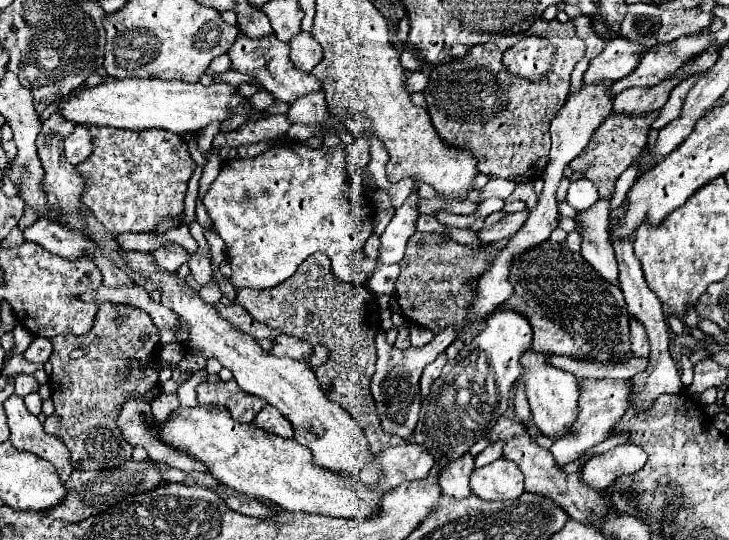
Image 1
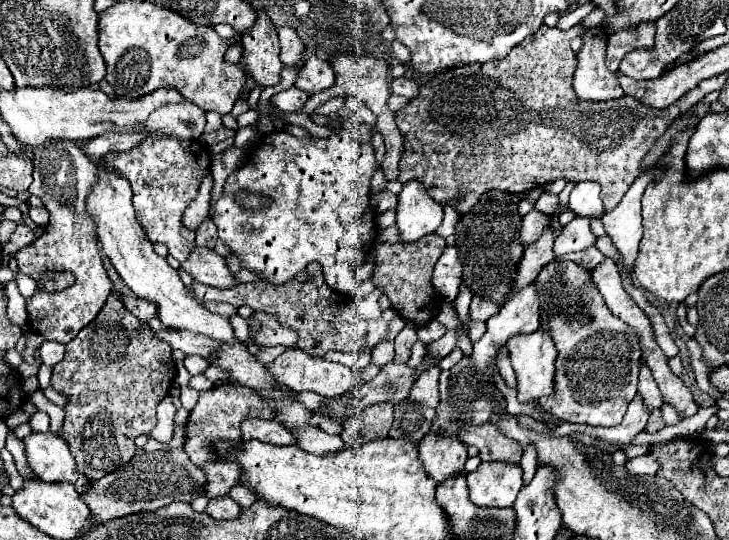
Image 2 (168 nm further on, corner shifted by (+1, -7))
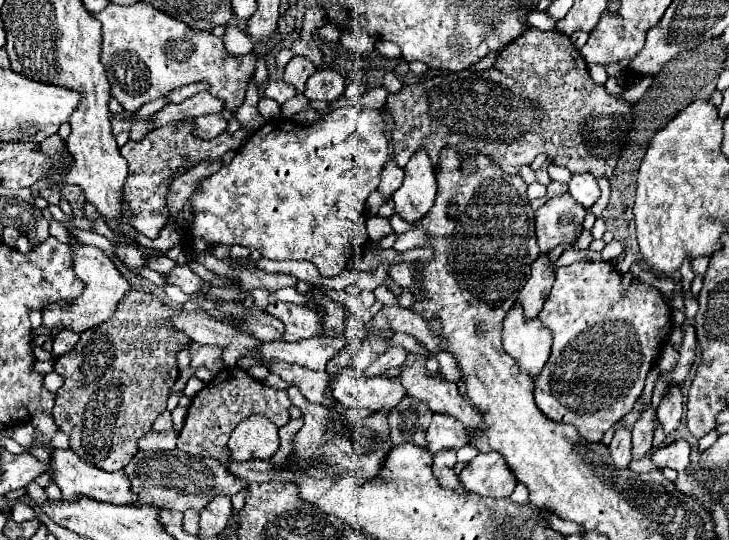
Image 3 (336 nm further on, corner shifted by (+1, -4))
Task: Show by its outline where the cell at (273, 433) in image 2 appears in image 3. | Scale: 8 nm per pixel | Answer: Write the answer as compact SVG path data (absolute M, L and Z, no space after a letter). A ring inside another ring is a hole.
M249 416L243 424L239 424L229 442L229 462L245 462L245 460L267 460L279 448L279 430L271 420L263 416Z

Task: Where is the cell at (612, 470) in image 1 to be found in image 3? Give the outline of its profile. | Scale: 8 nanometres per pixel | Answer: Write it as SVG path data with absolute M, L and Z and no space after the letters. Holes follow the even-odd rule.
M675 440L669 446L661 446L651 454L651 460L659 466L659 468L673 468L679 474L685 472L687 464L689 464L689 454L691 448L685 440Z

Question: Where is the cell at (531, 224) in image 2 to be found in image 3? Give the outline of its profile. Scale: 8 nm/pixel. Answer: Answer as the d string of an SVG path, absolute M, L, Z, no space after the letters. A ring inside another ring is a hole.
M567 192L547 200L537 212L535 228L541 252L551 252L559 244L571 244L583 230L585 208Z

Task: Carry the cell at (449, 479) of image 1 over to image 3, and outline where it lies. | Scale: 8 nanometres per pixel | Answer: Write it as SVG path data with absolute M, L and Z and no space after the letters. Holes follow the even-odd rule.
M433 414L433 420L427 428L427 442L429 452L441 452L443 448L459 450L467 444L465 426L449 414Z

